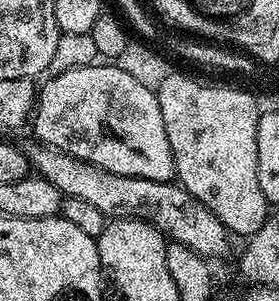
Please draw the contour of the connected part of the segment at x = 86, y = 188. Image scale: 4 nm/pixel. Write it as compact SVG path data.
M36 140L24 143L23 149L30 167L40 177L55 184L55 188L59 188L59 192L65 198L87 200L110 219L142 218L160 230L166 239L187 244L187 248L199 252L210 260L223 257L229 250L229 229L176 181L160 182L135 176L119 176L115 172L107 172L95 164L83 162L67 152Z

